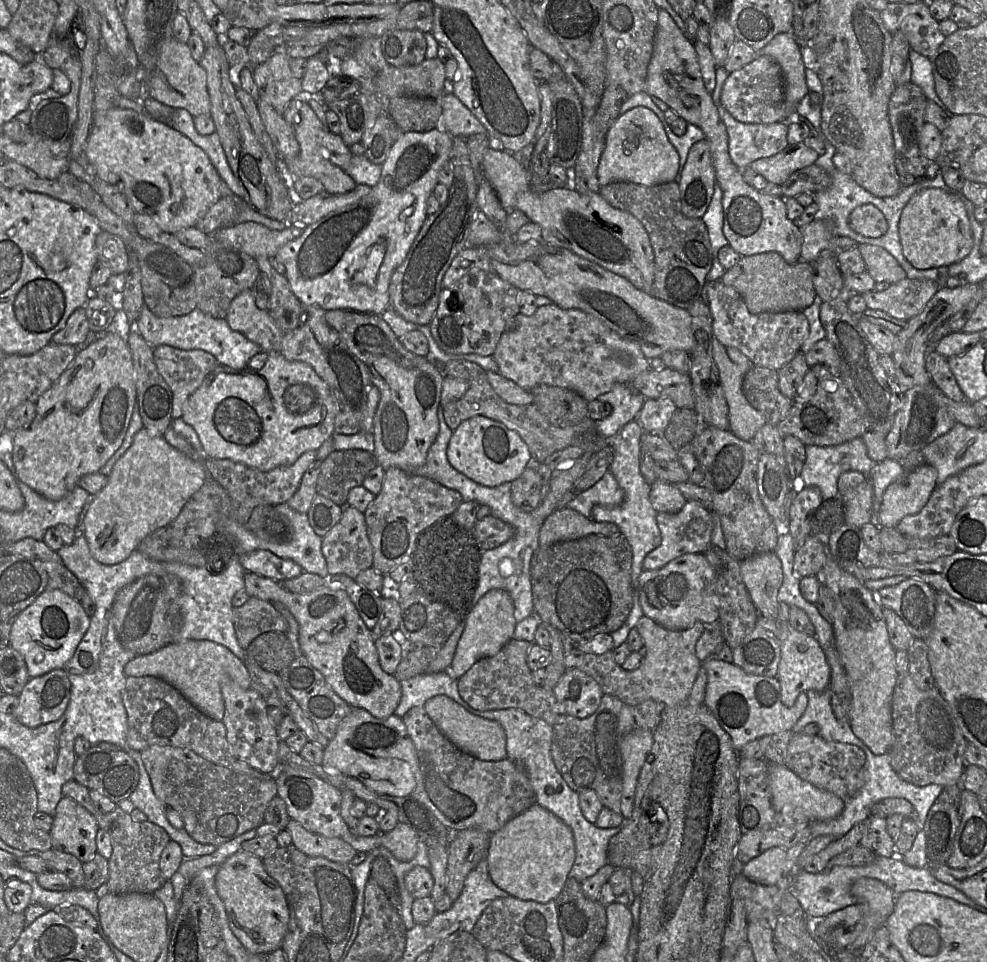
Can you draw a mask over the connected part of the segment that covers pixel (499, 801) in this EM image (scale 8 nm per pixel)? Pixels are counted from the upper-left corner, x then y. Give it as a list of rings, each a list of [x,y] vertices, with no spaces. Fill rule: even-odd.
[[[424,706],[410,709],[402,720],[407,728],[418,758],[417,784],[412,797],[425,805],[449,830],[480,829],[494,834],[514,817],[514,782],[517,765],[509,760],[484,761],[458,749],[432,722]]]

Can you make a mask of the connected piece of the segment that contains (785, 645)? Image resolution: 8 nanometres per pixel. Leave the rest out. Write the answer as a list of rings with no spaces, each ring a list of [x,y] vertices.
[[[779,621],[781,633],[781,659],[777,678],[781,685],[782,702],[791,707],[802,692],[815,690],[822,692],[829,688],[831,668],[826,654],[815,636],[809,636],[794,629],[789,621]]]

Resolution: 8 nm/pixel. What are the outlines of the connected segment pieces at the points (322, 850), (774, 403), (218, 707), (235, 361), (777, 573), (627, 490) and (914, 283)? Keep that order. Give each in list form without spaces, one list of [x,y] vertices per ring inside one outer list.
[[[292,819],[285,830],[291,834],[292,845],[310,857],[323,857],[332,862],[349,864],[357,852],[342,839],[314,834]]]
[[[758,365],[746,373],[743,393],[749,404],[762,412],[767,423],[774,426],[788,415],[794,403],[781,393],[778,371]]]
[[[187,640],[171,643],[144,655],[138,655],[124,667],[127,677],[154,676],[179,691],[197,710],[209,718],[222,721],[225,704],[221,692],[221,676],[229,676],[243,689],[251,688],[246,665],[223,645],[210,640]]]
[[[143,305],[140,315],[133,325],[152,347],[168,345],[182,350],[204,350],[211,353],[219,364],[237,370],[247,368],[249,360],[263,351],[260,346],[247,339],[243,334],[233,331],[226,318],[214,318],[197,307],[186,315],[157,317]]]
[[[774,551],[752,555],[740,562],[740,571],[760,617],[778,620],[778,591],[783,581],[779,557]]]
[[[634,419],[624,425],[613,436],[606,438],[606,444],[612,448],[613,460],[609,471],[616,478],[619,486],[624,490],[624,502],[615,507],[596,505],[592,509],[592,518],[597,522],[611,522],[616,524],[620,532],[626,537],[632,547],[633,563],[631,572],[631,586],[633,595],[633,607],[625,623],[617,631],[611,633],[614,648],[627,641],[629,632],[636,627],[638,620],[644,615],[639,601],[638,579],[643,568],[643,561],[646,555],[657,548],[662,541],[661,532],[657,524],[657,511],[653,508],[650,501],[649,485],[644,479],[640,469],[641,443],[640,437],[644,432],[638,419]]]
[[[905,278],[882,292],[873,290],[862,295],[868,309],[882,310],[908,322],[923,311],[938,290],[939,286],[932,280]]]

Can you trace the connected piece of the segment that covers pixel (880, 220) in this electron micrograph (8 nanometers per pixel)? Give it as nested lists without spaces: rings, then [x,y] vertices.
[[[873,204],[854,208],[849,215],[849,225],[857,233],[870,238],[881,237],[888,229],[883,213]]]

